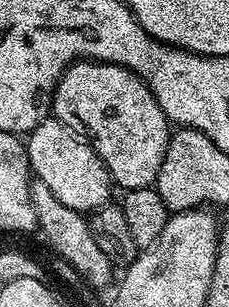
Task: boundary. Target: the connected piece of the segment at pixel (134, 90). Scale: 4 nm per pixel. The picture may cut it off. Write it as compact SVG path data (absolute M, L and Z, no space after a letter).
M73 62L62 74L58 86L54 90L53 117L63 122L72 132L76 132L100 156L102 163L108 168L113 185L122 186L123 191L136 188L148 188L158 181L160 164L164 164L164 156L168 152L172 123L164 116L160 104L156 104L156 96L138 75L111 62Z

